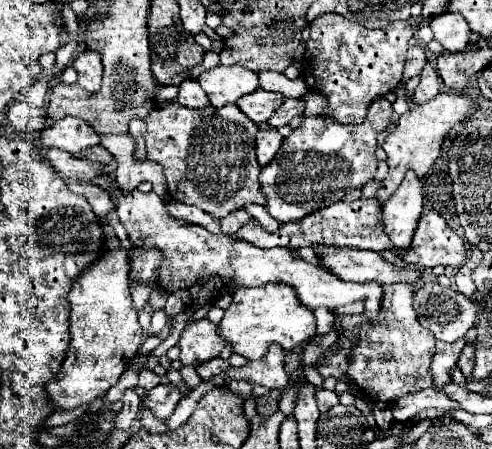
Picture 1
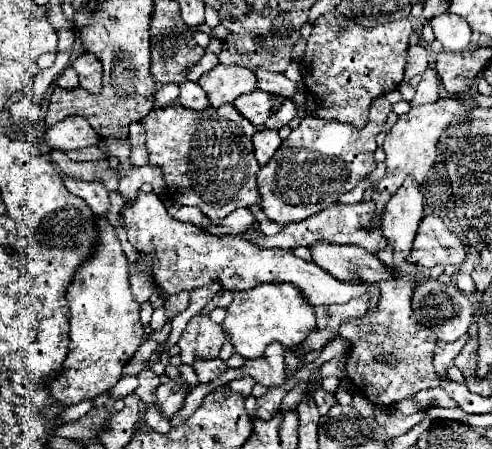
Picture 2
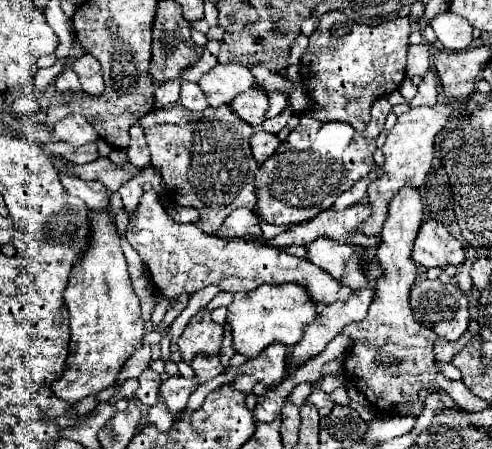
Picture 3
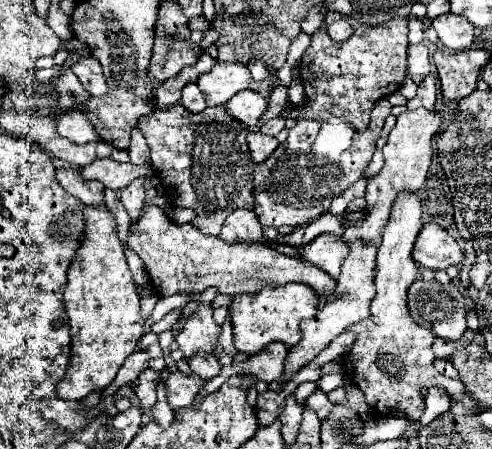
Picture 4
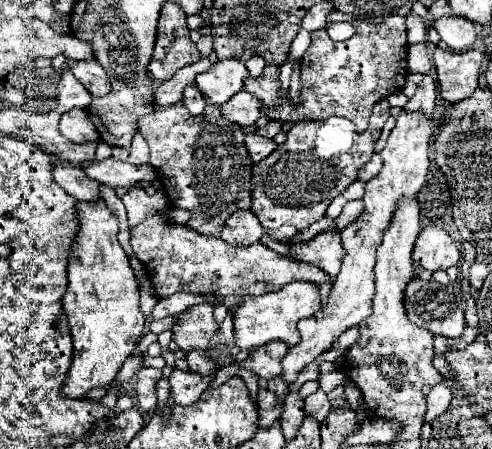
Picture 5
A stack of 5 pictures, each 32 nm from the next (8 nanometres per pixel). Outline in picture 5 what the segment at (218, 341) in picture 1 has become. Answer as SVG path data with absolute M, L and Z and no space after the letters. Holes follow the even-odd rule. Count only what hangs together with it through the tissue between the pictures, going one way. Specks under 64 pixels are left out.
M200 304L196 308L184 310L174 326L172 326L172 340L180 346L180 350L186 354L192 348L208 350L210 338L216 334L218 324L212 316L212 306L210 304Z

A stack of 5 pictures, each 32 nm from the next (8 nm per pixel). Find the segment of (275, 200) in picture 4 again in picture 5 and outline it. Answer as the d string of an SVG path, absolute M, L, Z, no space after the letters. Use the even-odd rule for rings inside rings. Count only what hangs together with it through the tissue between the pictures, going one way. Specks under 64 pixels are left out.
M380 100L372 108L370 124L362 134L356 134L352 122L344 118L294 124L286 142L252 168L252 212L260 224L266 230L280 228L282 224L306 230L320 220L328 204L356 180L358 170L372 158L374 142L390 116L388 110L388 100Z

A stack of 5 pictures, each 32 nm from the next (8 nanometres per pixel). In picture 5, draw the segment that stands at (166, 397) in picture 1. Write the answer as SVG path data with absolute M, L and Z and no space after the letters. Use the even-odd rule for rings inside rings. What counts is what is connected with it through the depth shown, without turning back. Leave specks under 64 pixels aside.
M174 370L170 376L170 396L172 400L176 400L176 404L182 406L190 406L194 402L200 400L202 392L208 388L208 384L214 380L214 376L202 376L196 372L182 372L182 370Z

